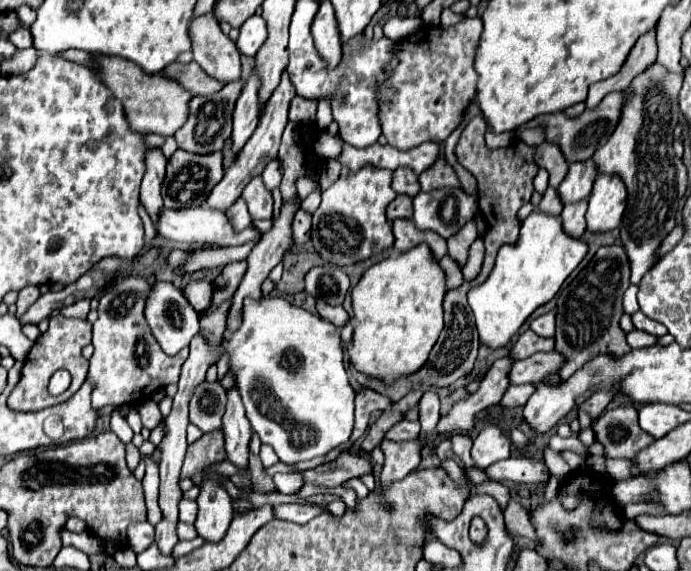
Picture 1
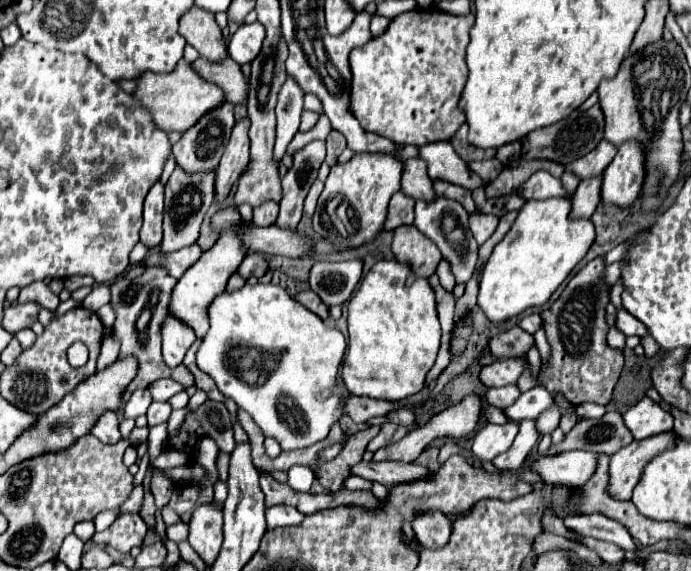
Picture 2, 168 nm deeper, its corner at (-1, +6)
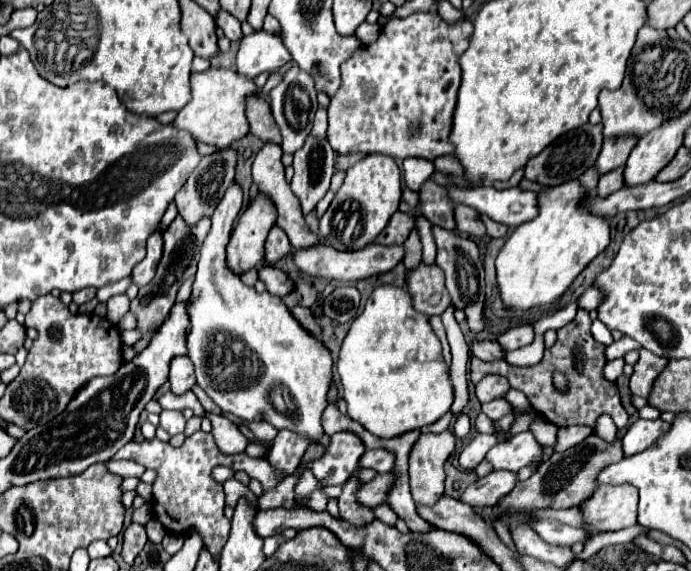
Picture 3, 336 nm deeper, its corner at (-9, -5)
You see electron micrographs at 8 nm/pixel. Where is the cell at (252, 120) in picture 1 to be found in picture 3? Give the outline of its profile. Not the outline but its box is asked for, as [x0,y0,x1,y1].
[186,183,332,441]

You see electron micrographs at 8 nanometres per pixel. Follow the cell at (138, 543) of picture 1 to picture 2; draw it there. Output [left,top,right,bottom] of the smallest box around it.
[90,512,148,554]

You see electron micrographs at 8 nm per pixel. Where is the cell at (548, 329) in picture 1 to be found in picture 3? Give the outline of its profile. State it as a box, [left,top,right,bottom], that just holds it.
[496,325,534,351]

